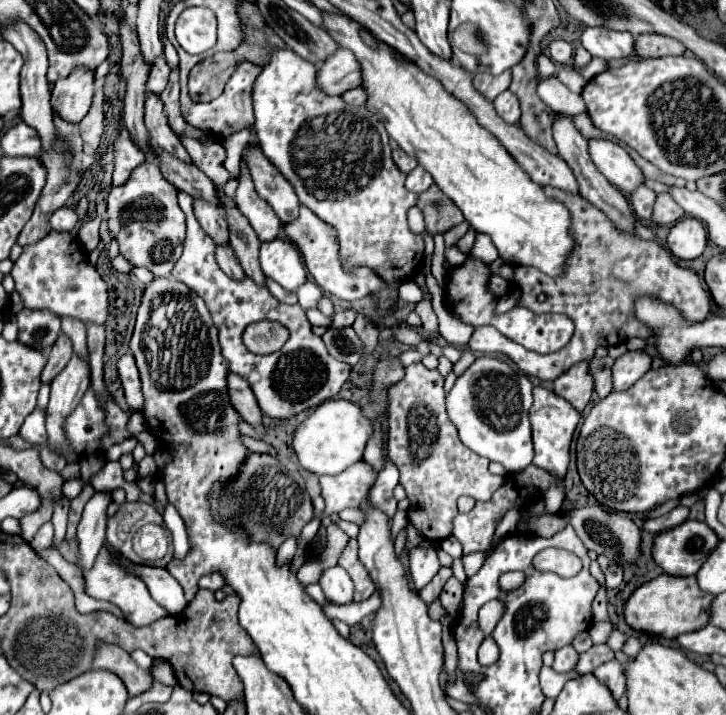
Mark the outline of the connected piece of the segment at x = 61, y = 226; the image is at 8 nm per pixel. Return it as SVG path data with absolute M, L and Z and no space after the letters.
M62 206L60 210L56 210L56 212L52 214L50 224L52 224L52 228L54 228L56 232L72 232L74 226L78 224L78 216L76 216L76 212L74 212L72 208L64 208L64 206Z

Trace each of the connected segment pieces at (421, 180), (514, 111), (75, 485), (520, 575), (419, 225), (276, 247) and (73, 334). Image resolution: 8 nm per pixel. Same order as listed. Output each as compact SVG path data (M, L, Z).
M416 166L416 168L408 174L408 178L406 178L406 188L408 188L410 192L416 192L416 194L428 190L432 184L434 184L434 180L432 180L430 172L426 172L422 166Z
M506 90L494 98L494 110L508 124L514 124L520 120L520 104L518 104L518 98L510 90Z
M69 479L66 480L63 484L63 493L64 495L72 500L82 491L84 488L84 482L81 479Z
M506 572L506 574L500 576L498 584L500 584L500 588L502 588L504 592L508 592L522 586L524 580L526 580L526 574L524 574L524 572Z
M414 206L407 213L408 224L410 229L417 234L421 234L425 230L424 216L421 210Z
M274 238L260 246L260 266L266 276L276 280L284 290L296 292L306 282L302 254L290 240Z
M60 318L62 320L62 332L66 332L74 344L74 352L82 358L88 356L88 350L86 350L86 328L82 324L82 320L70 320L70 318Z

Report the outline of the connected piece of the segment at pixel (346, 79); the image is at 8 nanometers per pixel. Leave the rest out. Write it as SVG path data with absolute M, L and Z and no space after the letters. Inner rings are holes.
M338 48L318 72L318 84L330 96L340 96L350 88L362 86L362 82L362 68L348 48Z

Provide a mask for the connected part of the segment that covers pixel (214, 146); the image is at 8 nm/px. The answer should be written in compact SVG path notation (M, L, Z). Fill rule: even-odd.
M182 140L184 148L188 150L192 162L206 172L206 176L218 184L224 186L230 180L228 170L224 168L224 160L226 160L226 150L222 148L222 144L218 142L210 142L210 144L198 144L198 140Z

